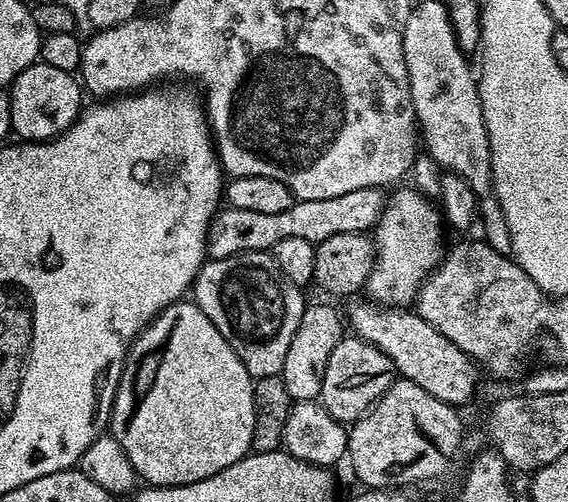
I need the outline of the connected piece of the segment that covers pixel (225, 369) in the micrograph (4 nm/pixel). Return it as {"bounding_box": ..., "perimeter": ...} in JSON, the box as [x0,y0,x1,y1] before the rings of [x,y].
{"bounding_box":[109,300,253,486],"perimeter":[[[180,300],[156,314],[131,342],[111,409],[109,433],[125,448],[136,475],[152,486],[180,486],[205,480],[251,450],[253,388],[251,373],[194,301]]]}

